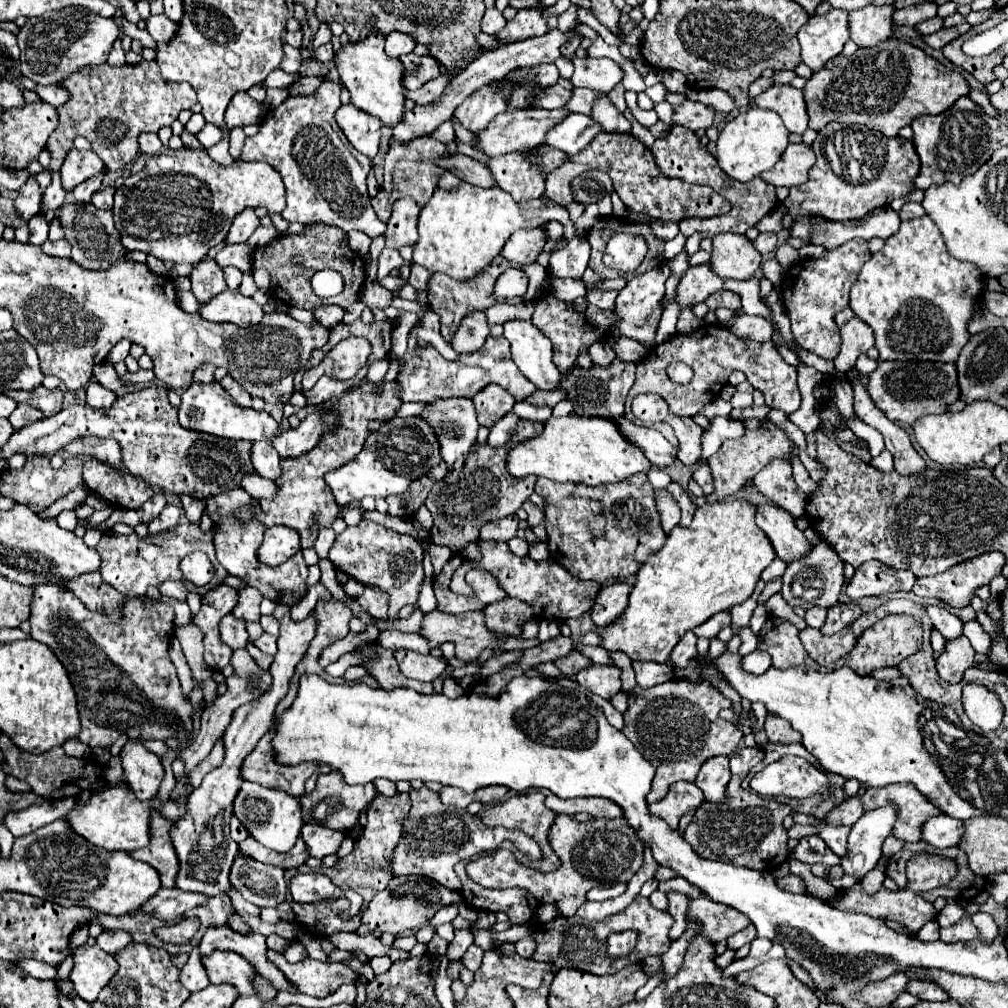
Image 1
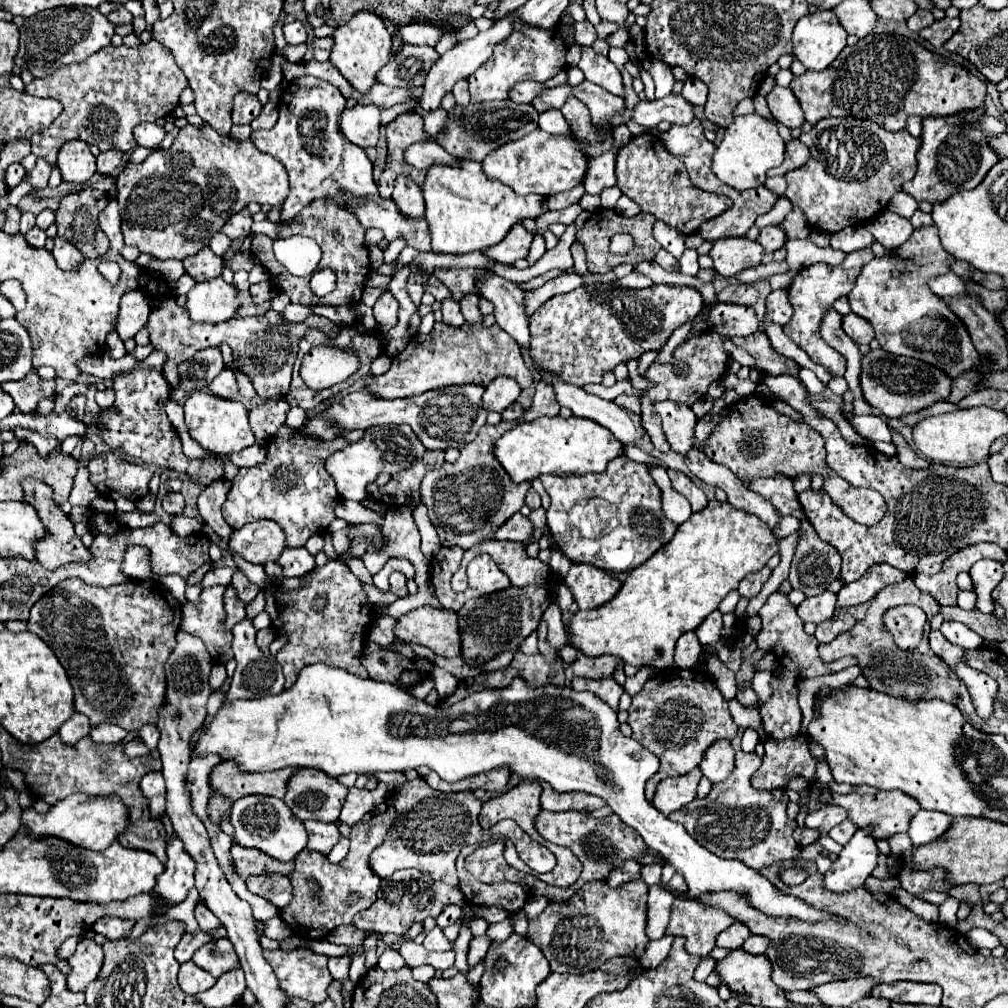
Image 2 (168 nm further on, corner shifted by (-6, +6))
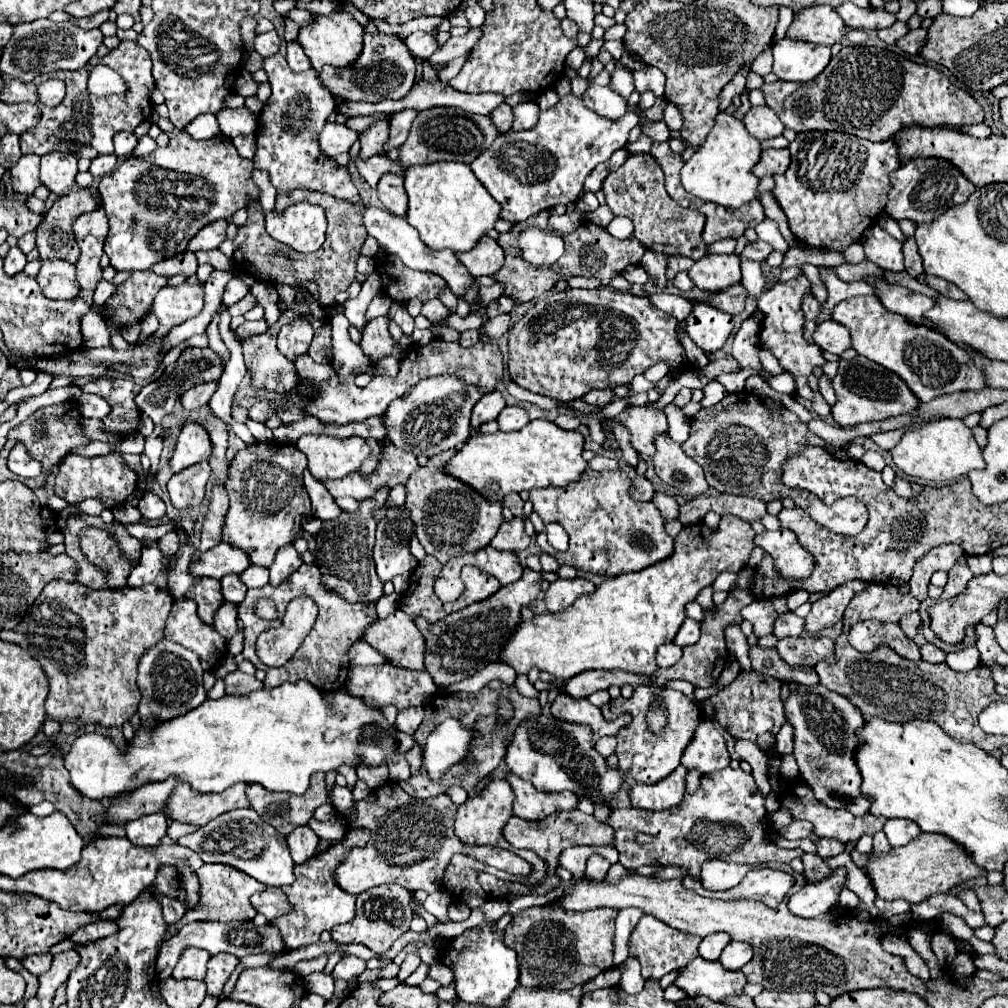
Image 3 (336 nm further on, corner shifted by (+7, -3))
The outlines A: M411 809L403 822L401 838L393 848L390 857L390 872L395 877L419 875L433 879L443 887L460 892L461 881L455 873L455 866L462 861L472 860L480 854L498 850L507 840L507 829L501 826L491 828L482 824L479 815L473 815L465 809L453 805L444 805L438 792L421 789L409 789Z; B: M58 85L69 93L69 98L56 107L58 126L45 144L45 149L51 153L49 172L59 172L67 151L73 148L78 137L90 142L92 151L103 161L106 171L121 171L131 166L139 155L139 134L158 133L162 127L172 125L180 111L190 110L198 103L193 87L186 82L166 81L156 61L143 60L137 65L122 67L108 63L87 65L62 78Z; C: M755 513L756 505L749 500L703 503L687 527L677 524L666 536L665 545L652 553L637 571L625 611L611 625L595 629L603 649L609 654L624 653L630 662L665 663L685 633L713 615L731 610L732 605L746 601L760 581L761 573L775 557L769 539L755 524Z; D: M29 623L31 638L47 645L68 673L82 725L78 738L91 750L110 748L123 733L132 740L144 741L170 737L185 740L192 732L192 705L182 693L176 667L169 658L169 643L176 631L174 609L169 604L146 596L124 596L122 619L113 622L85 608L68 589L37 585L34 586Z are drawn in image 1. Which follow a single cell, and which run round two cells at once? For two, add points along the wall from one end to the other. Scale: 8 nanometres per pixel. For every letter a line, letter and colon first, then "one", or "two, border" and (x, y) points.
A: one
B: one
C: one
D: one

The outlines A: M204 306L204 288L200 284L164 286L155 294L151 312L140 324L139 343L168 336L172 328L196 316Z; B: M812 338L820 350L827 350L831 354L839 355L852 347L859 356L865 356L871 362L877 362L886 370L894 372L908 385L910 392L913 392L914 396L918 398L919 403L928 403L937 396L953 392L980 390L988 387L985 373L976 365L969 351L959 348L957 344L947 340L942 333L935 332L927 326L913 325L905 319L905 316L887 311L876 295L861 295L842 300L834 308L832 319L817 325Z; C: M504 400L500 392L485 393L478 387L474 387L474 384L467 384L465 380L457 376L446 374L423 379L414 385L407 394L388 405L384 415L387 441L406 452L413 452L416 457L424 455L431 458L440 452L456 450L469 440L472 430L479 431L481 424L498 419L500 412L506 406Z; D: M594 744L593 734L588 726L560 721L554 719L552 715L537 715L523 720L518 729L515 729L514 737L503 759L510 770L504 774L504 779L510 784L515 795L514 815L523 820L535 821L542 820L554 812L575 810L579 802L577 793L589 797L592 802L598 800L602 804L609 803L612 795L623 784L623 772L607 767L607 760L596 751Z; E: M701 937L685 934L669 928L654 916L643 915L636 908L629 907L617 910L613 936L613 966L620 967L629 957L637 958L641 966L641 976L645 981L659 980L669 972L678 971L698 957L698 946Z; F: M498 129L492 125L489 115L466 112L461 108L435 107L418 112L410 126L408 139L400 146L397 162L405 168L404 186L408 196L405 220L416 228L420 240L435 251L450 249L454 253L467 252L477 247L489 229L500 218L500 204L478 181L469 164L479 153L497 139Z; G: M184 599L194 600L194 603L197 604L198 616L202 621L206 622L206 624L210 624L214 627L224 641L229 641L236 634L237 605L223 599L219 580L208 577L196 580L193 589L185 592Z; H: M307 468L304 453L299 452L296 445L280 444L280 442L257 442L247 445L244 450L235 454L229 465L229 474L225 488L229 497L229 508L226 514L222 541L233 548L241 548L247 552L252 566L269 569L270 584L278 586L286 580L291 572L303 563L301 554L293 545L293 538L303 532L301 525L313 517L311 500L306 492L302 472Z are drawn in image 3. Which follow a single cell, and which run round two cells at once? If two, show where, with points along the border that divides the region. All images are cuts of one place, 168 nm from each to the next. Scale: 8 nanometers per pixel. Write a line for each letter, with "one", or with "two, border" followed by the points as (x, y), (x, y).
A: two, border (151, 312), (159, 324), (147, 340)
B: two, border (831, 320), (838, 321), (847, 329), (851, 346)
C: two, border (485, 393), (471, 410), (469, 425), (472, 429)
D: two, border (509, 772), (511, 771), (523, 780), (530, 782), (540, 791), (569, 790), (576, 793)
E: two, border (643, 915), (637, 921), (627, 939), (627, 954), (629, 956)
F: two, border (468, 164), (461, 161), (441, 160), (409, 165), (405, 169)
G: two, border (223, 599), (212, 616), (211, 624)
H: two, border (292, 543), (290, 542), (280, 547), (275, 552), (273, 561), (268, 566), (269, 568)

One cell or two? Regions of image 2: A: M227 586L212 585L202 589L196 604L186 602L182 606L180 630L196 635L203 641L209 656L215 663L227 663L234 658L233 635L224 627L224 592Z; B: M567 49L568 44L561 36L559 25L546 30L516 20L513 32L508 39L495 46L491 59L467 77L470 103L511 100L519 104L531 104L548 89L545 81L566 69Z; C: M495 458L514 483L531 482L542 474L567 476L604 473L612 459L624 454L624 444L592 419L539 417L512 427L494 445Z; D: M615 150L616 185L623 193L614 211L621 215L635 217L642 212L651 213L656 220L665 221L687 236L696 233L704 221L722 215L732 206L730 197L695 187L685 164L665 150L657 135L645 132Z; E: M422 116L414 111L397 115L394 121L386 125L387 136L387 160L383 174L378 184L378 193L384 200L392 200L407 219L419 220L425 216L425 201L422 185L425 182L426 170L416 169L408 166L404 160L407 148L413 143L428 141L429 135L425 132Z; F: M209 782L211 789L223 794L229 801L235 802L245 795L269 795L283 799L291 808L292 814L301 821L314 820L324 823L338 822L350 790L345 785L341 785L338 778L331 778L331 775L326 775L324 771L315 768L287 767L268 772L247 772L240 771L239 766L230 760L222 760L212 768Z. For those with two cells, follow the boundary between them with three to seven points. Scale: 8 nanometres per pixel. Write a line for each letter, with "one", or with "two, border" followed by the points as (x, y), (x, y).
A: one
B: two, border (544, 82), (531, 79), (517, 82), (511, 88), (507, 96), (508, 99)
C: one
D: two, border (622, 195), (624, 194), (632, 200), (641, 212)
E: two, border (421, 187), (408, 176), (401, 174), (394, 181), (391, 192), (392, 199)
F: two, border (302, 769), (299, 769), (287, 781), (286, 793), (283, 799)

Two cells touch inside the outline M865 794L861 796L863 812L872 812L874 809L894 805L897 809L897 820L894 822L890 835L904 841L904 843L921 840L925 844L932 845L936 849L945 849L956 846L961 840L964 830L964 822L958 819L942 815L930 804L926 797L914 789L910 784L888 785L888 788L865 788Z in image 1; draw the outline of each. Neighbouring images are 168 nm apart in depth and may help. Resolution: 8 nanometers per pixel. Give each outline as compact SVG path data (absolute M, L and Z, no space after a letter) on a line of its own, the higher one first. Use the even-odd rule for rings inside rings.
M910 784L888 785L888 788L865 788L865 794L861 796L863 812L872 812L874 809L885 807L888 804L894 805L897 809L897 820L894 822L890 835L904 841L904 843L917 842L921 839L922 822L929 817L938 815L938 809L930 804L926 797L914 789Z
M938 813L922 822L920 840L933 848L944 850L958 844L963 830L963 821Z

